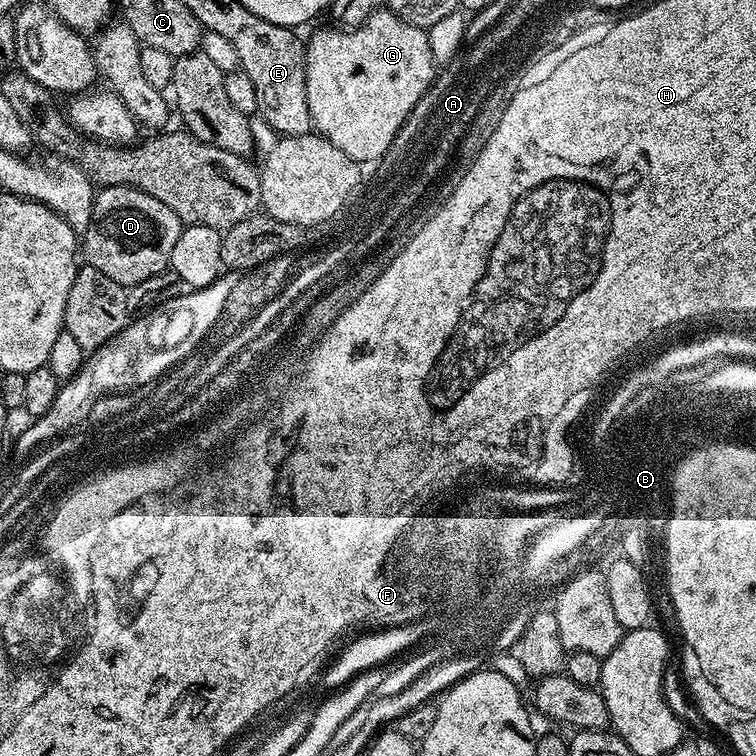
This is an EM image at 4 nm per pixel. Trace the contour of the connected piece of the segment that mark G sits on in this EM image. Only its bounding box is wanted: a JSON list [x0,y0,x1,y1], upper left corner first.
[304,10,438,162]

